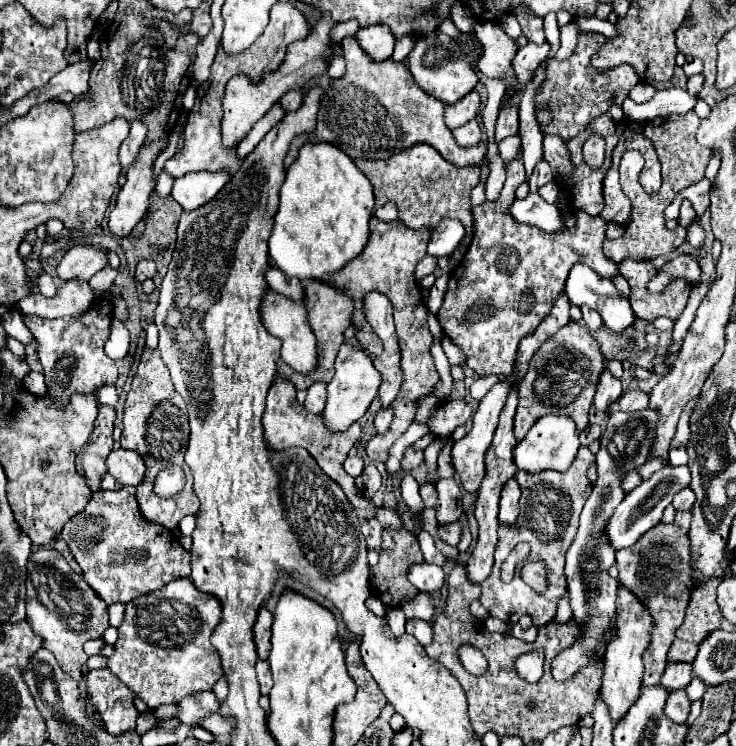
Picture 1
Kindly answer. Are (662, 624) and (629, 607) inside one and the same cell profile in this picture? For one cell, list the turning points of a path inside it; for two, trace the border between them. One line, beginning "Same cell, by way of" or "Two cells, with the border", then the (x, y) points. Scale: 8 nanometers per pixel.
Two cells, with the border (621, 586), (635, 594), (636, 599), (650, 612), (652, 618), (650, 642), (647, 649), (643, 652), (644, 674), (642, 687)

